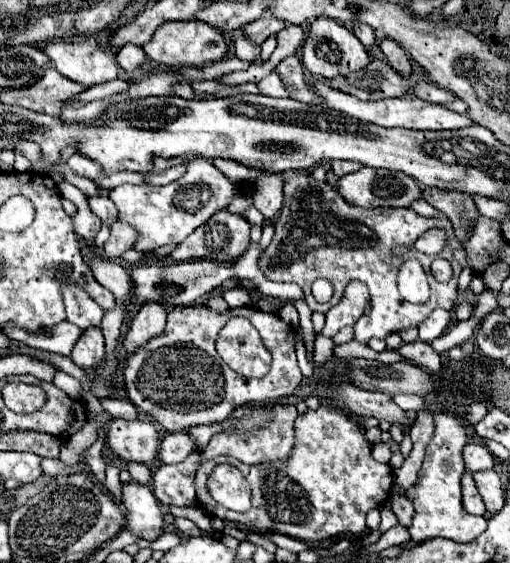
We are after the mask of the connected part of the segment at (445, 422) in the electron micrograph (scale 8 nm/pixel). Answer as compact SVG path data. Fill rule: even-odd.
M433 411L431 415L435 421L435 431L427 445L419 479L413 487L407 489L407 497L415 503L415 515L408 530L411 540L416 544L431 537L447 537L455 539L457 543L469 543L485 531L487 519L469 515L461 507L461 475L465 471L461 453L469 441L467 429L465 423L451 413Z

